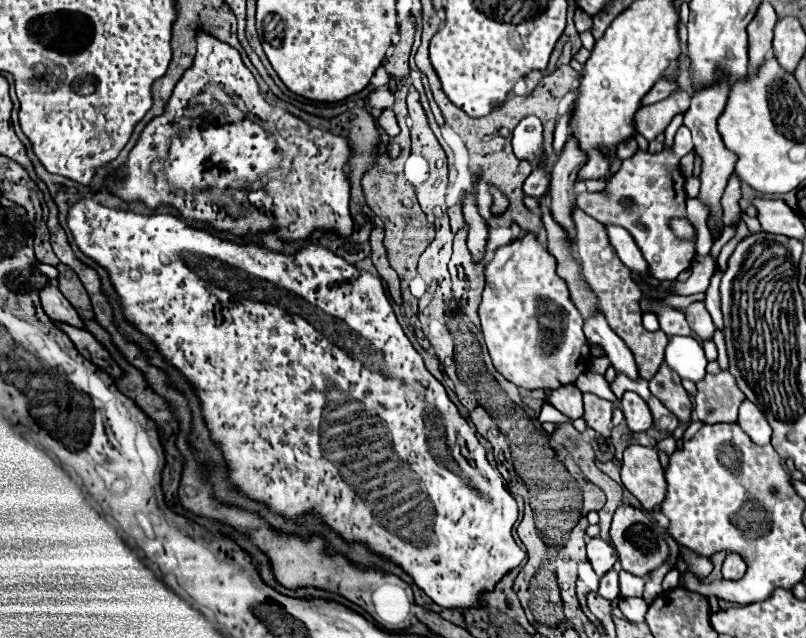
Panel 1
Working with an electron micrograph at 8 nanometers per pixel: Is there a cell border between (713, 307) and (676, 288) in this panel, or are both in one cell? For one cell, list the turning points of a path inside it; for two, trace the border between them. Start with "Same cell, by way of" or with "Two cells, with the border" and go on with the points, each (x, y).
Two cells, with the border (706, 293), (706, 290), (709, 288), (711, 282), (711, 277), (714, 275), (715, 269), (717, 269)

